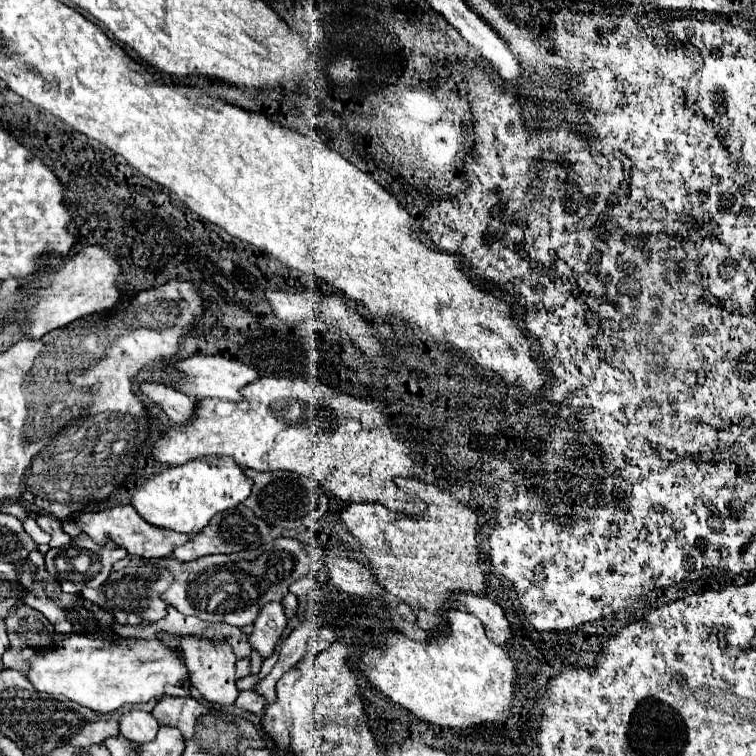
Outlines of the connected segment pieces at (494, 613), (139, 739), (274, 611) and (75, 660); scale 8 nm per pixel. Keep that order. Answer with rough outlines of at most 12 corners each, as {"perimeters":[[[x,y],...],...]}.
{"perimeters":[[[478,595],[470,613],[482,621],[488,639],[510,643],[512,631],[502,607]],[[146,711],[120,715],[120,733],[136,743],[156,737],[158,721]],[[268,603],[254,621],[250,645],[270,657],[286,627],[282,603]],[[72,635],[30,659],[50,697],[96,713],[162,699],[188,669],[159,639]]]}

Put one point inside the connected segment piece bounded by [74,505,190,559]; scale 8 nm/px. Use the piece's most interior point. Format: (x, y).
(122, 525)

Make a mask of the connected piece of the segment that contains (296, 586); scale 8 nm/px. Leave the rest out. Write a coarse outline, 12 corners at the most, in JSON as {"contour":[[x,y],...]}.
{"contour":[[302,577],[290,585],[290,593],[306,595],[314,581]]}

